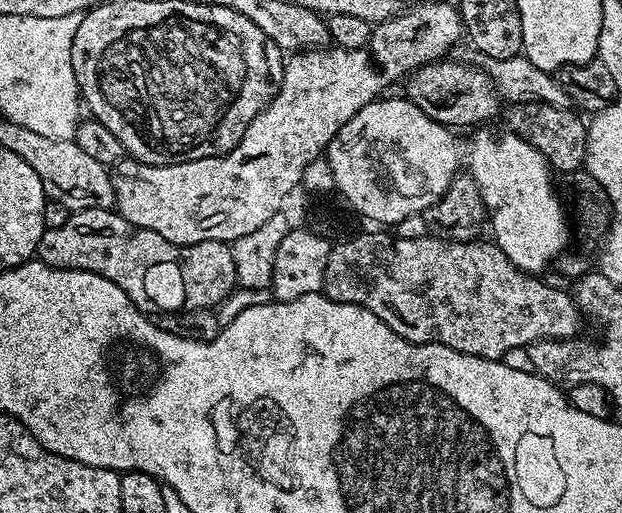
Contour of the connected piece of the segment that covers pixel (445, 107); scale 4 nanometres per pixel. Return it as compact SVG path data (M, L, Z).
M435 61L425 63L405 80L405 98L414 103L432 121L443 123L445 127L474 127L486 125L490 118L498 111L500 96L498 88L490 80L489 75L477 65L469 67L466 63L444 63Z

